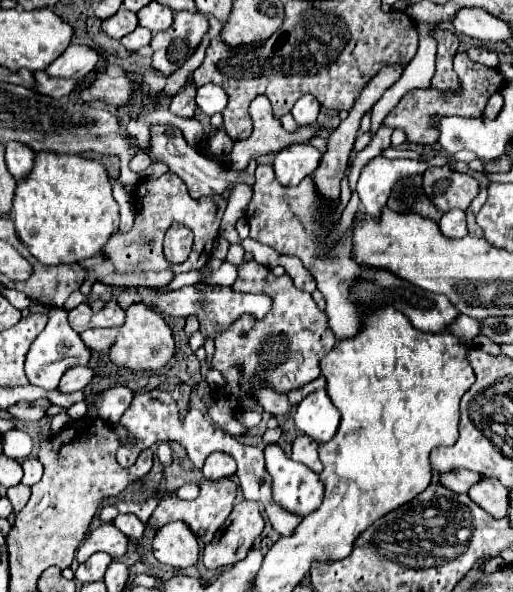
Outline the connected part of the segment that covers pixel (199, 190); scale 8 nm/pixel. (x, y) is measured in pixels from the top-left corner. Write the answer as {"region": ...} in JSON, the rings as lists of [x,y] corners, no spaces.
{"region":[[[154,125],[154,127],[151,127],[150,147],[146,149],[138,147],[137,150],[146,153],[152,161],[166,163],[170,167],[170,171],[174,171],[176,175],[180,175],[186,181],[186,187],[188,187],[190,195],[196,197],[196,199],[204,197],[204,195],[224,193],[226,189],[232,189],[236,183],[250,183],[250,185],[254,185],[254,177],[250,177],[246,171],[236,173],[232,169],[226,169],[220,163],[214,163],[212,159],[208,159],[206,155],[196,151],[194,147],[190,147],[186,143],[186,139],[184,139],[184,133],[178,127]]]}

